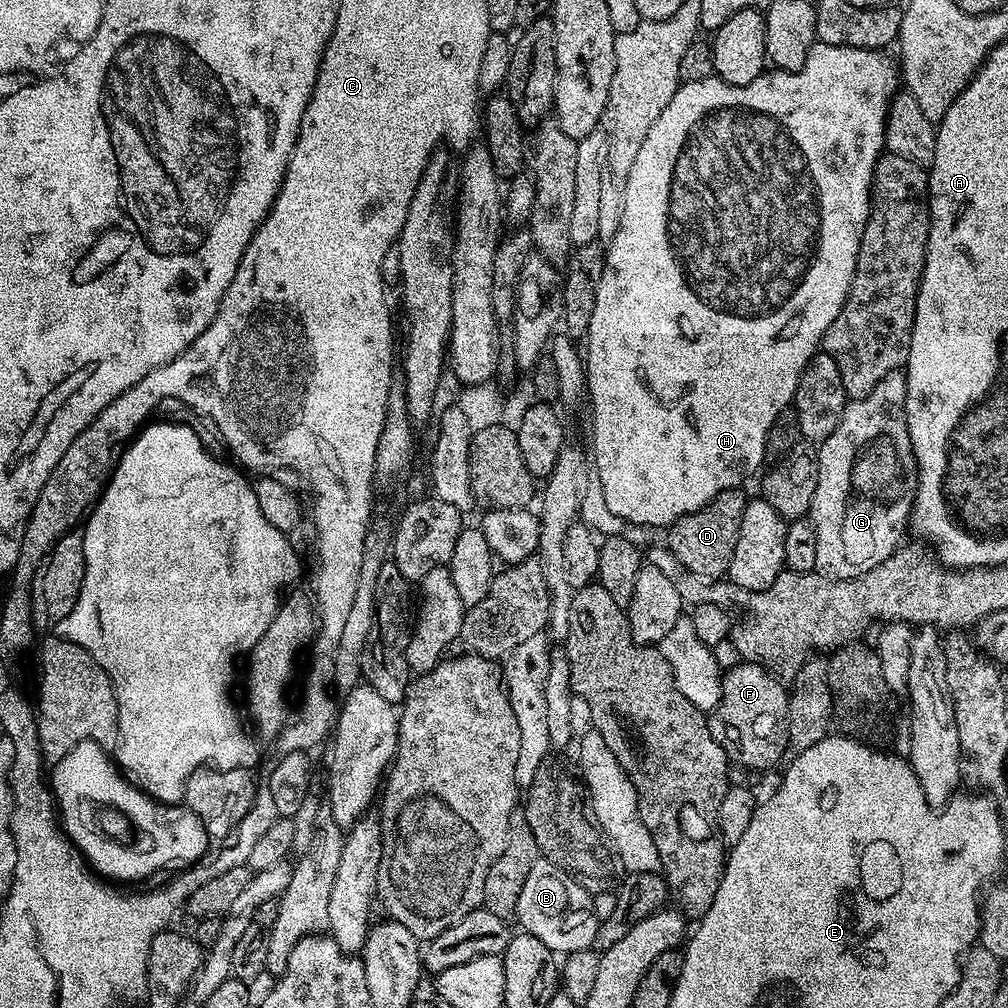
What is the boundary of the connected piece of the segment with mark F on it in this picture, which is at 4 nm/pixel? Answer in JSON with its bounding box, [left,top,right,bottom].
[716,662,788,768]

